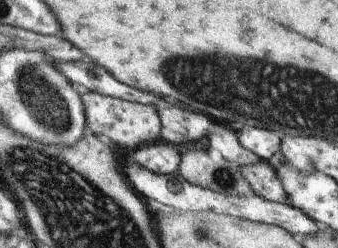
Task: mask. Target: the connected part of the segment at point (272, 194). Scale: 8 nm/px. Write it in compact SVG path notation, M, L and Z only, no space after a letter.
M260 160L256 165L241 166L237 169L258 197L281 204L289 204L282 184L276 177L276 172L267 161Z

